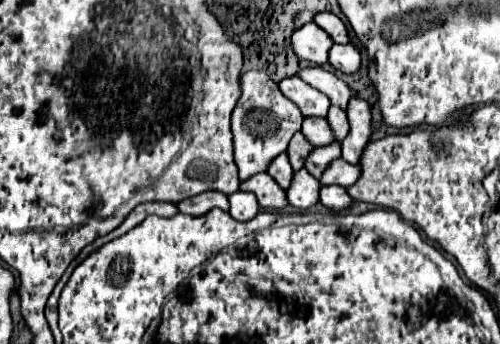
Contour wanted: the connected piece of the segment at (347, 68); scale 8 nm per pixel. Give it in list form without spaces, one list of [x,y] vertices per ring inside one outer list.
[[[334,44],[328,52],[328,64],[344,74],[354,74],[360,68],[360,52],[352,44]]]

